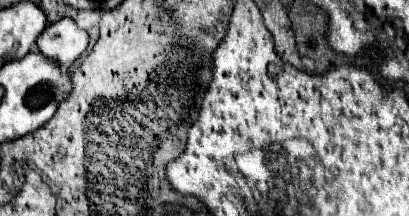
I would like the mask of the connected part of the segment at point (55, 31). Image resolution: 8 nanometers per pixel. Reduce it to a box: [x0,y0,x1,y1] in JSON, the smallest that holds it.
[35,20,89,66]

